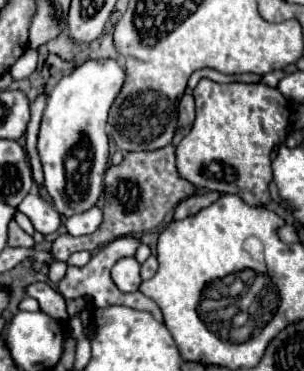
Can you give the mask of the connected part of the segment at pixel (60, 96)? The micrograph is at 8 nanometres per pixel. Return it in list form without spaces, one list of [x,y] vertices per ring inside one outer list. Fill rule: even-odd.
[[[89,60],[79,68],[75,68],[71,74],[63,76],[55,86],[55,90],[49,94],[39,128],[37,154],[45,174],[45,188],[53,200],[55,210],[65,220],[93,208],[103,192],[103,176],[109,166],[109,136],[105,132],[105,124],[107,124],[109,108],[117,98],[117,94],[121,92],[123,80],[125,80],[125,72],[117,60]]]

